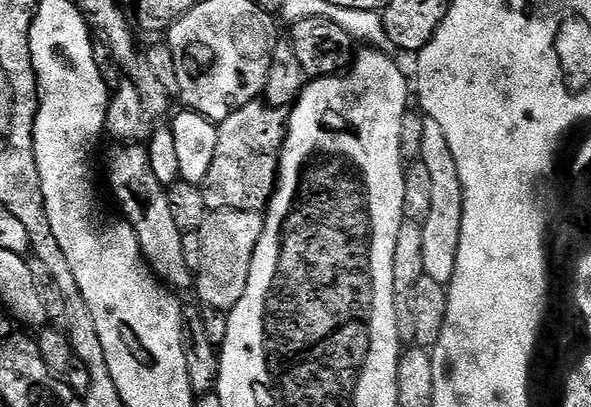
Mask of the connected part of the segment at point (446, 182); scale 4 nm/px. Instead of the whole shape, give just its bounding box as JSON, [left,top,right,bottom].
[419,120,464,286]

